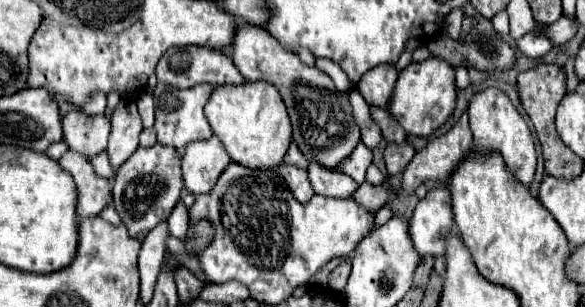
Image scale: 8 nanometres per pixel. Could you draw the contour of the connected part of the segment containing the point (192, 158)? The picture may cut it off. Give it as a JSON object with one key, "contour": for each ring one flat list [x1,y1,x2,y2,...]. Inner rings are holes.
{"contour":[[218,138,192,142,182,154,182,176,184,186,192,194,204,194,212,190,218,174,226,168,230,156,222,150]]}

